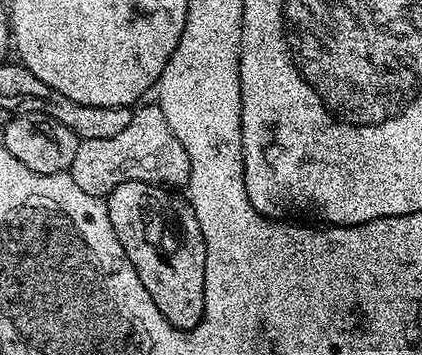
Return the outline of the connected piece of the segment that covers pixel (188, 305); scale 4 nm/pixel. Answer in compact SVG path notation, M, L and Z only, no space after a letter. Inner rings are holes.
M123 181L123 185L109 192L107 202L115 237L119 237L119 245L123 245L131 265L135 265L143 289L151 293L151 301L155 301L159 313L163 313L173 327L189 331L199 326L205 315L205 242L193 208L177 195L180 194L156 183Z

